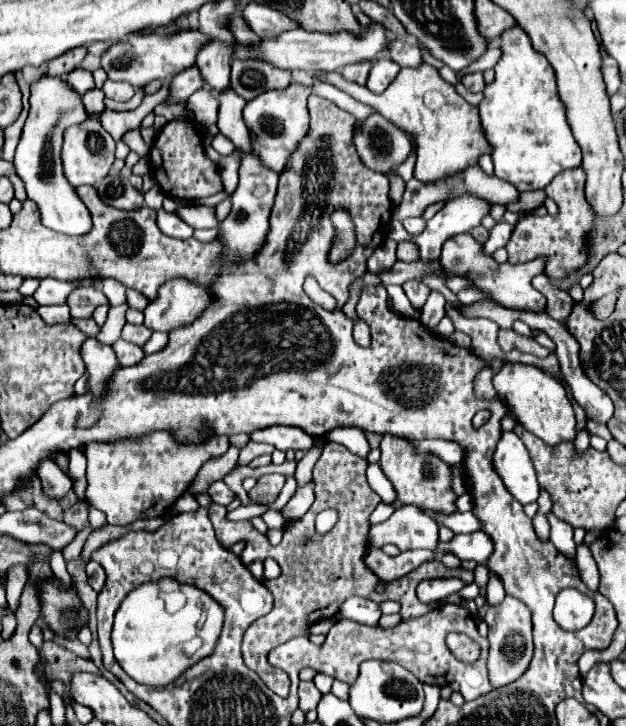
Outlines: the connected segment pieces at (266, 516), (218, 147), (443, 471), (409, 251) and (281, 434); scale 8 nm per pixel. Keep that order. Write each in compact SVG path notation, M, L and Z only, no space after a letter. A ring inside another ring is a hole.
M272 509L267 510L261 517L269 529L275 528L283 530L287 524L287 521L282 514L280 512L275 512L275 510Z
M224 134L214 136L214 140L212 140L212 148L214 148L218 154L222 154L222 156L228 156L228 154L234 152L234 144L232 144Z
M384 436L380 450L382 450L380 468L386 474L386 478L392 482L400 504L414 504L418 508L444 512L444 514L456 510L454 506L456 494L450 488L450 468L446 462L442 462L432 454L416 454L414 446L408 440L400 440L396 436Z
M400 242L398 250L396 250L396 258L402 260L402 262L414 262L414 260L418 260L416 246L412 242Z
M274 426L252 434L254 442L266 442L272 444L278 450L310 450L314 438L306 432L300 432L300 428L292 426Z

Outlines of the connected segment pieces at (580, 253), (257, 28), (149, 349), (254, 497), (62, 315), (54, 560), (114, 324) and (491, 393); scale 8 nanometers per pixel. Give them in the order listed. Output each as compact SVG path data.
M572 168L568 172L560 172L556 180L544 189L547 197L558 204L558 216L528 216L522 218L510 236L510 242L506 244L508 250L508 262L530 262L536 256L546 258L544 274L550 280L560 280L566 278L570 272L580 270L588 260L590 252L586 248L586 236L594 228L592 224L592 206L586 202L584 196L584 170L582 168Z
M250 2L242 10L242 18L252 28L252 32L258 34L260 38L278 36L280 32L286 32L288 28L298 26L298 24L292 24L292 20L288 20L288 16L284 16L282 12L278 12L278 10L270 8L270 6L258 4L258 2Z
M154 332L154 334L152 334L152 338L148 340L148 344L144 344L144 346L142 346L144 354L154 354L154 352L162 350L162 348L164 348L164 344L166 344L166 338L168 338L168 334L166 334L166 332Z
M266 474L256 482L256 486L248 492L248 496L252 502L272 504L276 500L276 496L280 494L284 482L286 482L286 476L282 476L282 474Z
M66 304L39 306L37 312L43 320L48 320L48 322L68 322L70 320L70 312Z
M58 550L52 552L52 556L50 556L50 568L52 568L56 578L60 578L64 584L70 584L70 574L66 572L66 562L64 562L62 552L58 552Z
M126 304L116 306L116 308L110 308L104 326L102 326L100 332L96 334L96 340L104 342L104 344L112 344L112 342L116 342L116 338L120 338L120 330L122 330L122 326L126 324L126 320L124 320L126 308L128 308Z
M484 366L476 378L474 378L474 392L480 400L494 400L496 398L496 390L492 388L492 376L494 370L490 366Z

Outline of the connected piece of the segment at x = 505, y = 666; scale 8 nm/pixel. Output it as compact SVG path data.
M506 596L498 606L490 606L484 622L488 624L488 642L490 642L490 654L488 654L488 678L492 688L502 688L518 680L532 660L534 644L532 644L532 616L528 612L528 606L512 596Z

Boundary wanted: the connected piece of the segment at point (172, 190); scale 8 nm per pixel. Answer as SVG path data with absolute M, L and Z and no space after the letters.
M188 120L168 122L150 150L150 170L166 196L178 200L200 200L224 190L216 164L204 154L202 138Z

